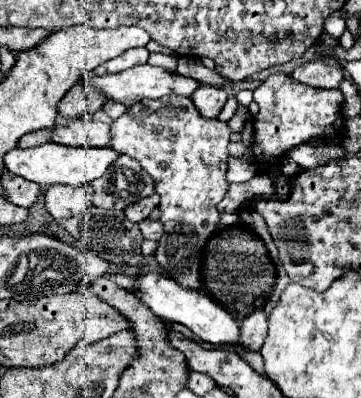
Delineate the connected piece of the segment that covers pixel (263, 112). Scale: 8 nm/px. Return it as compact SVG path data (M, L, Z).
M276 72L268 76L254 90L254 102L260 106L260 112L254 116L254 161L269 168L279 164L282 156L286 156L292 146L310 142L314 138L334 136L344 126L344 120L340 116L340 90L314 88L296 82L286 72Z

